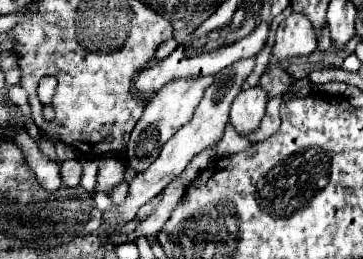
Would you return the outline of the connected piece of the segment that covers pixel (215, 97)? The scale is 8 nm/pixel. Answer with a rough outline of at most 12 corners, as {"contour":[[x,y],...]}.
{"contour":[[255,57],[215,73],[193,119],[131,179],[127,201],[103,213],[133,221],[201,151],[225,133]]}

